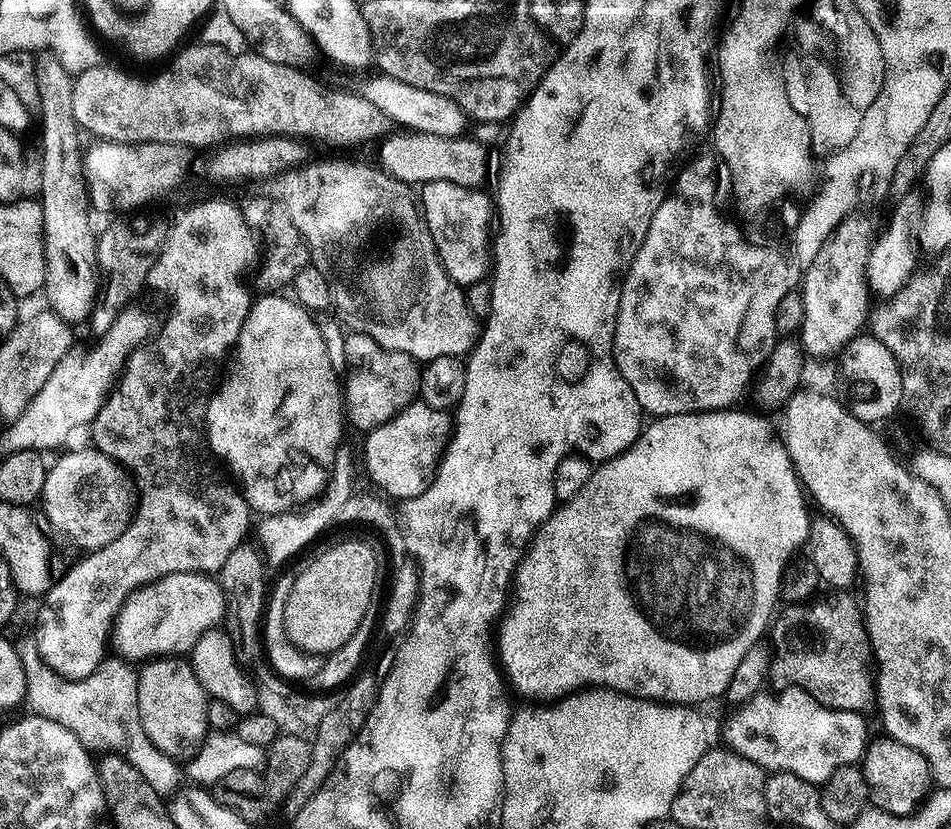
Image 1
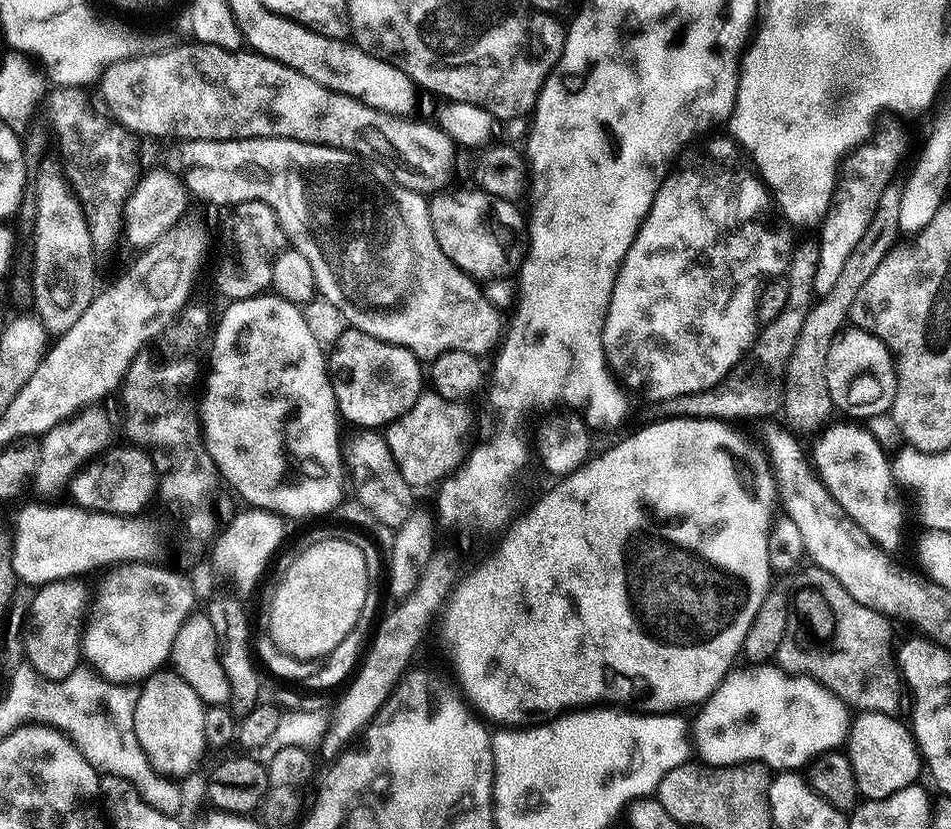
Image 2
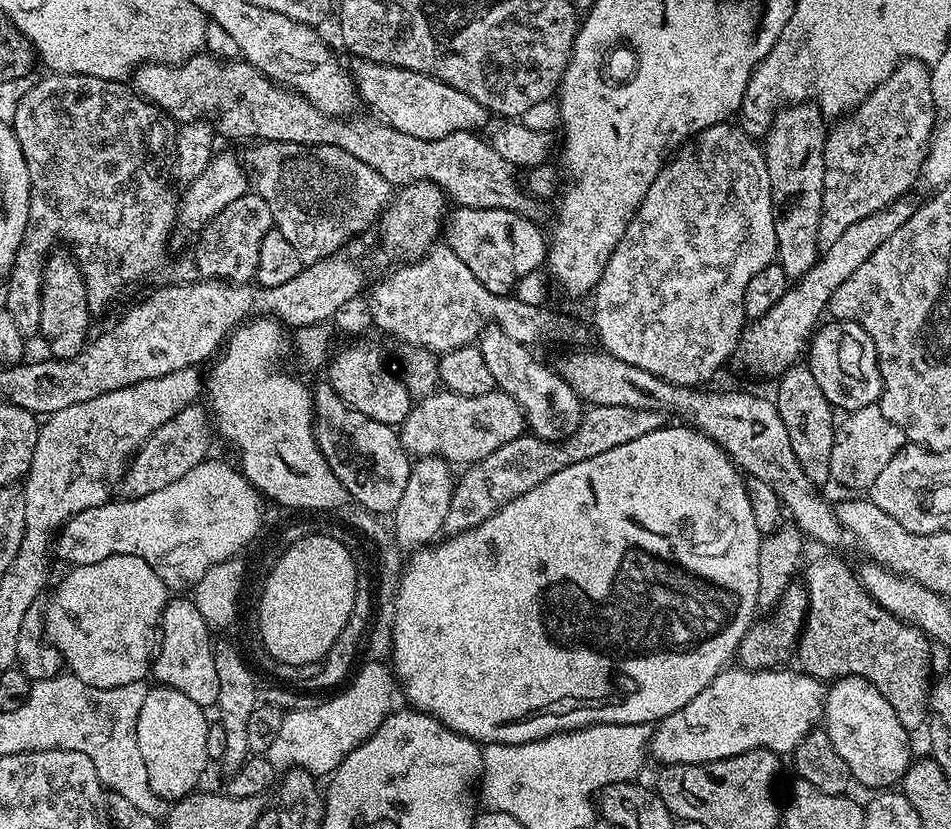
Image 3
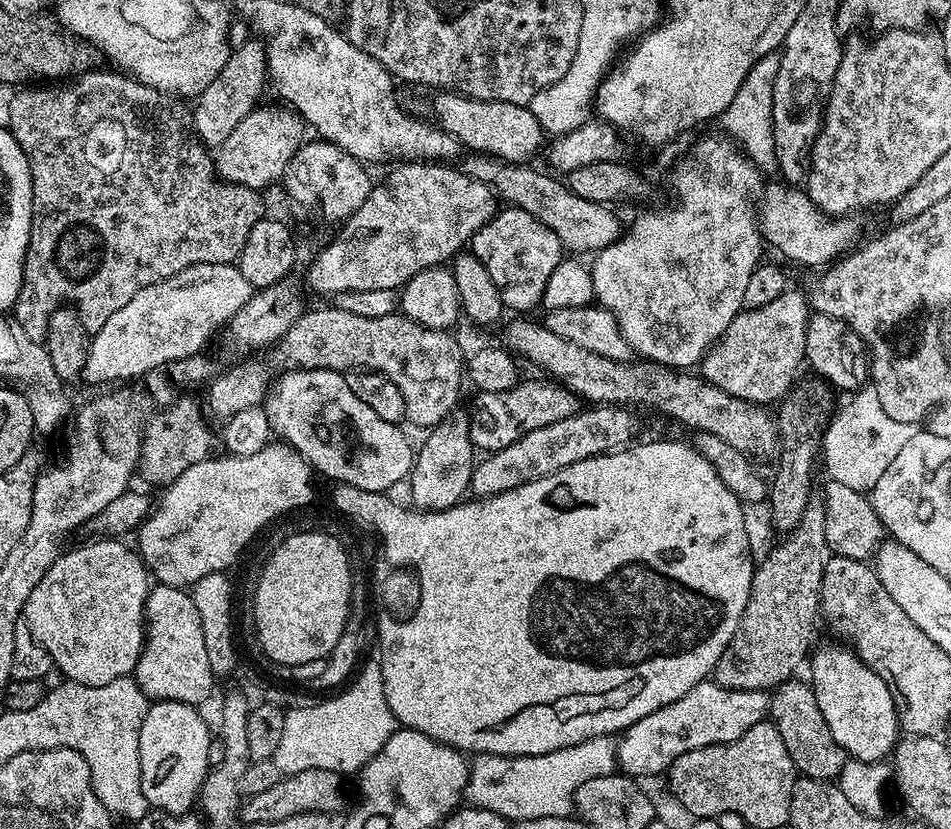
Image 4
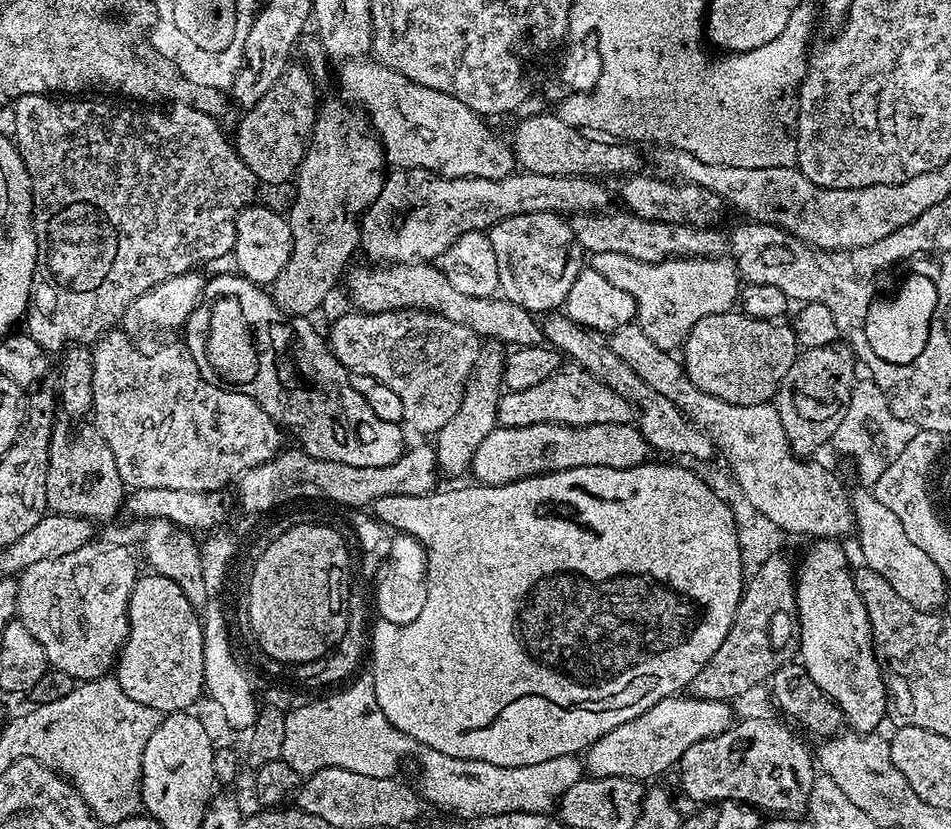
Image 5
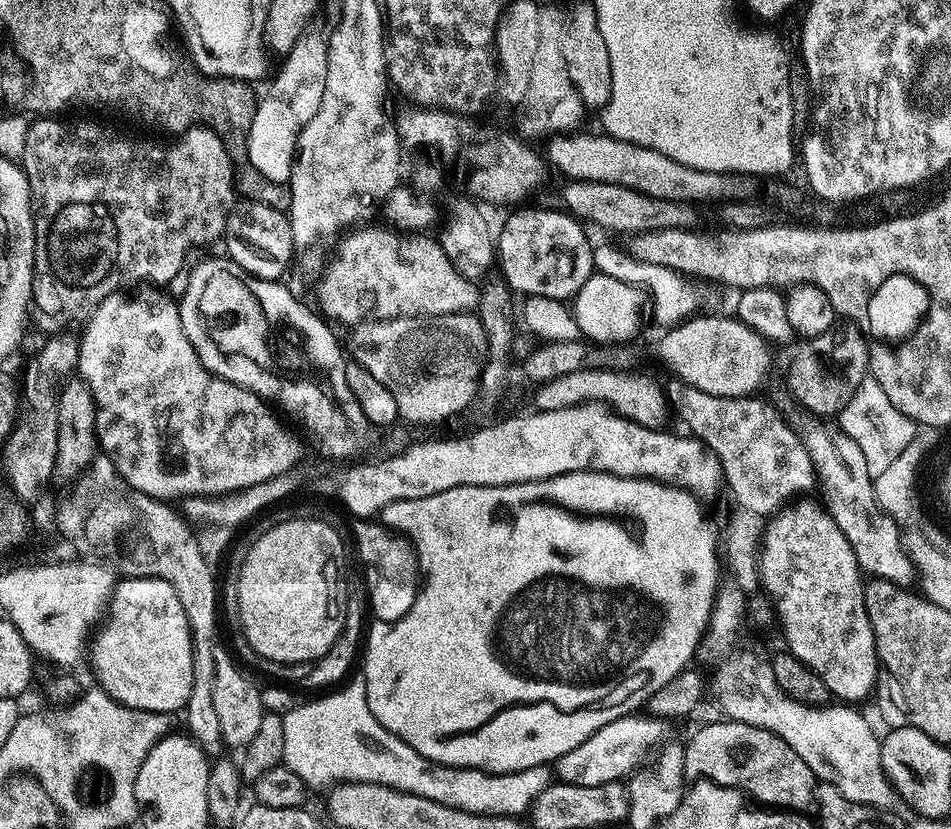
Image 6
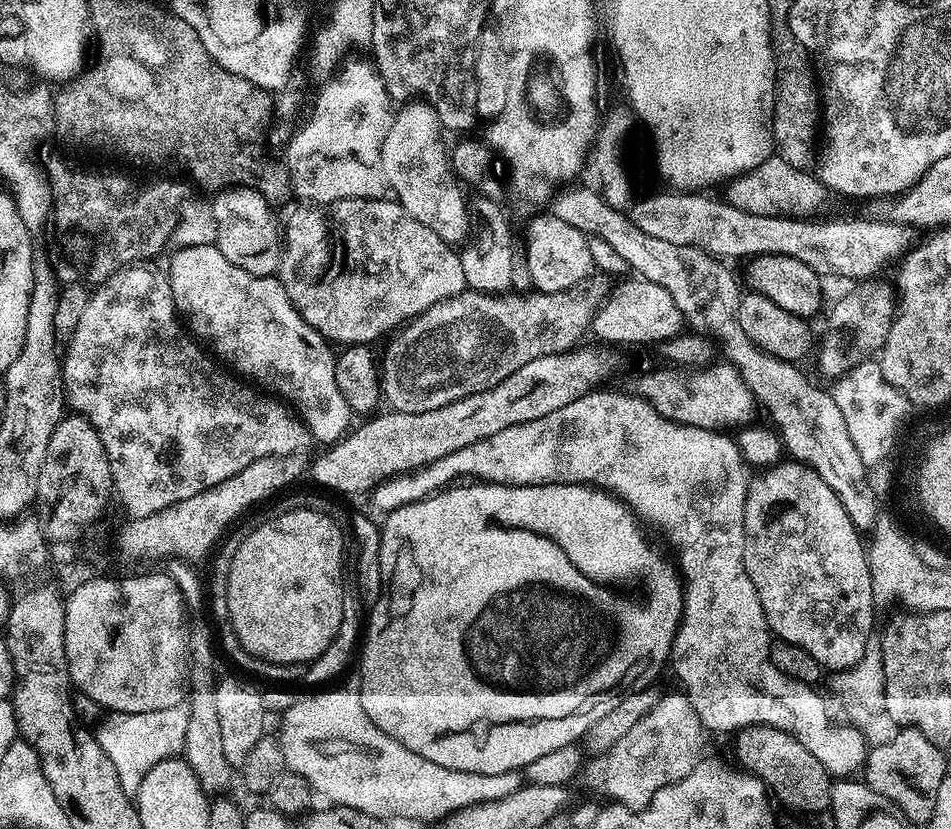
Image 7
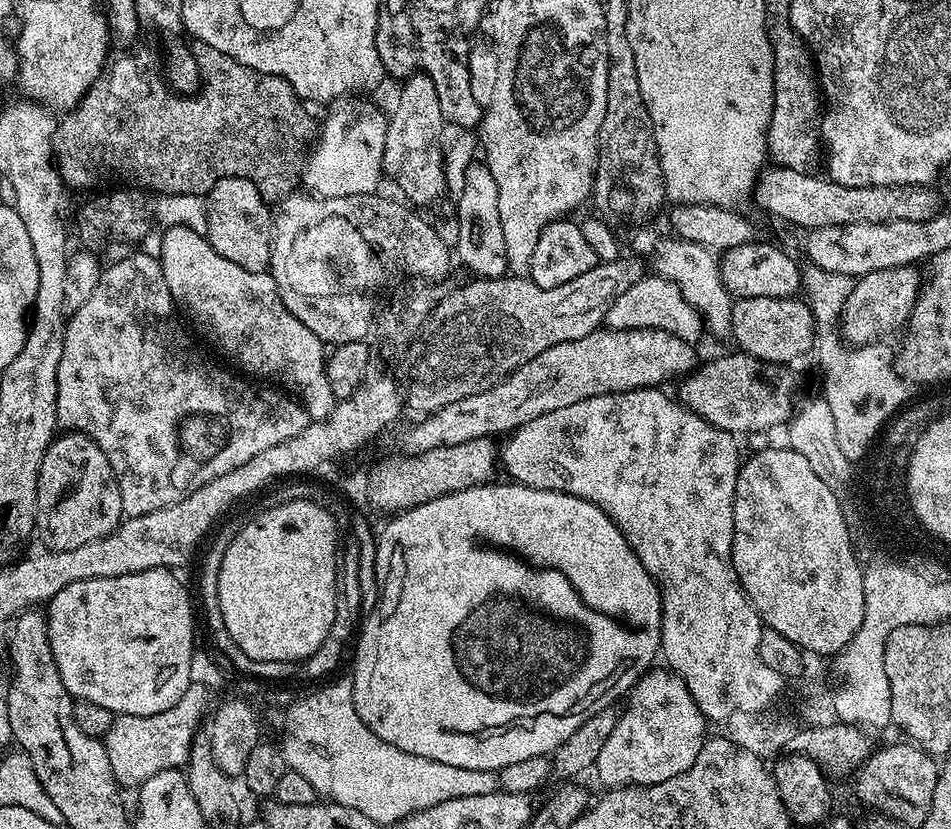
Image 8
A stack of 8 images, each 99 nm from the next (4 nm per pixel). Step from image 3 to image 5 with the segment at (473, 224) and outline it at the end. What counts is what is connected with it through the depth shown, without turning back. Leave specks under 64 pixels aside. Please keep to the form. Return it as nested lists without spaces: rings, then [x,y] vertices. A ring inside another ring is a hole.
[[[554,212],[518,214],[487,229],[494,258],[498,261],[499,291],[503,299],[533,314],[548,314],[564,303],[574,278],[585,267],[586,253],[571,223]],[[542,312],[542,313],[540,313]]]

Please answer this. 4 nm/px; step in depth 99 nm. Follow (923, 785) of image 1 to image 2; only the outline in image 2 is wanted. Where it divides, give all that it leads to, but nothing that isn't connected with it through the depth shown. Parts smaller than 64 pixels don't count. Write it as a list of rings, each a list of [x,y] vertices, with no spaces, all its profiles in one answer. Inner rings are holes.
[[[860,712],[857,717],[848,726],[846,755],[861,797],[864,800],[890,798],[890,794],[898,794],[898,790],[917,783],[920,772],[922,776],[922,757],[911,727],[884,712]]]

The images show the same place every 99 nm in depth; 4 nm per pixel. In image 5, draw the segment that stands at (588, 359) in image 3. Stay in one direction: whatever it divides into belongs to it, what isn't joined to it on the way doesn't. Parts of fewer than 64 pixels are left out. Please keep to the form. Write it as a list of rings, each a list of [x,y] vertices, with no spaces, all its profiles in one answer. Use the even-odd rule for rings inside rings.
[[[432,262],[378,266],[378,274],[364,274],[364,284],[356,284],[356,294],[346,294],[353,309],[361,312],[396,312],[399,308],[418,308],[437,312],[458,322],[481,338],[500,341],[505,346],[525,348],[541,343],[541,325],[533,313],[503,298],[474,298],[462,294]]]

